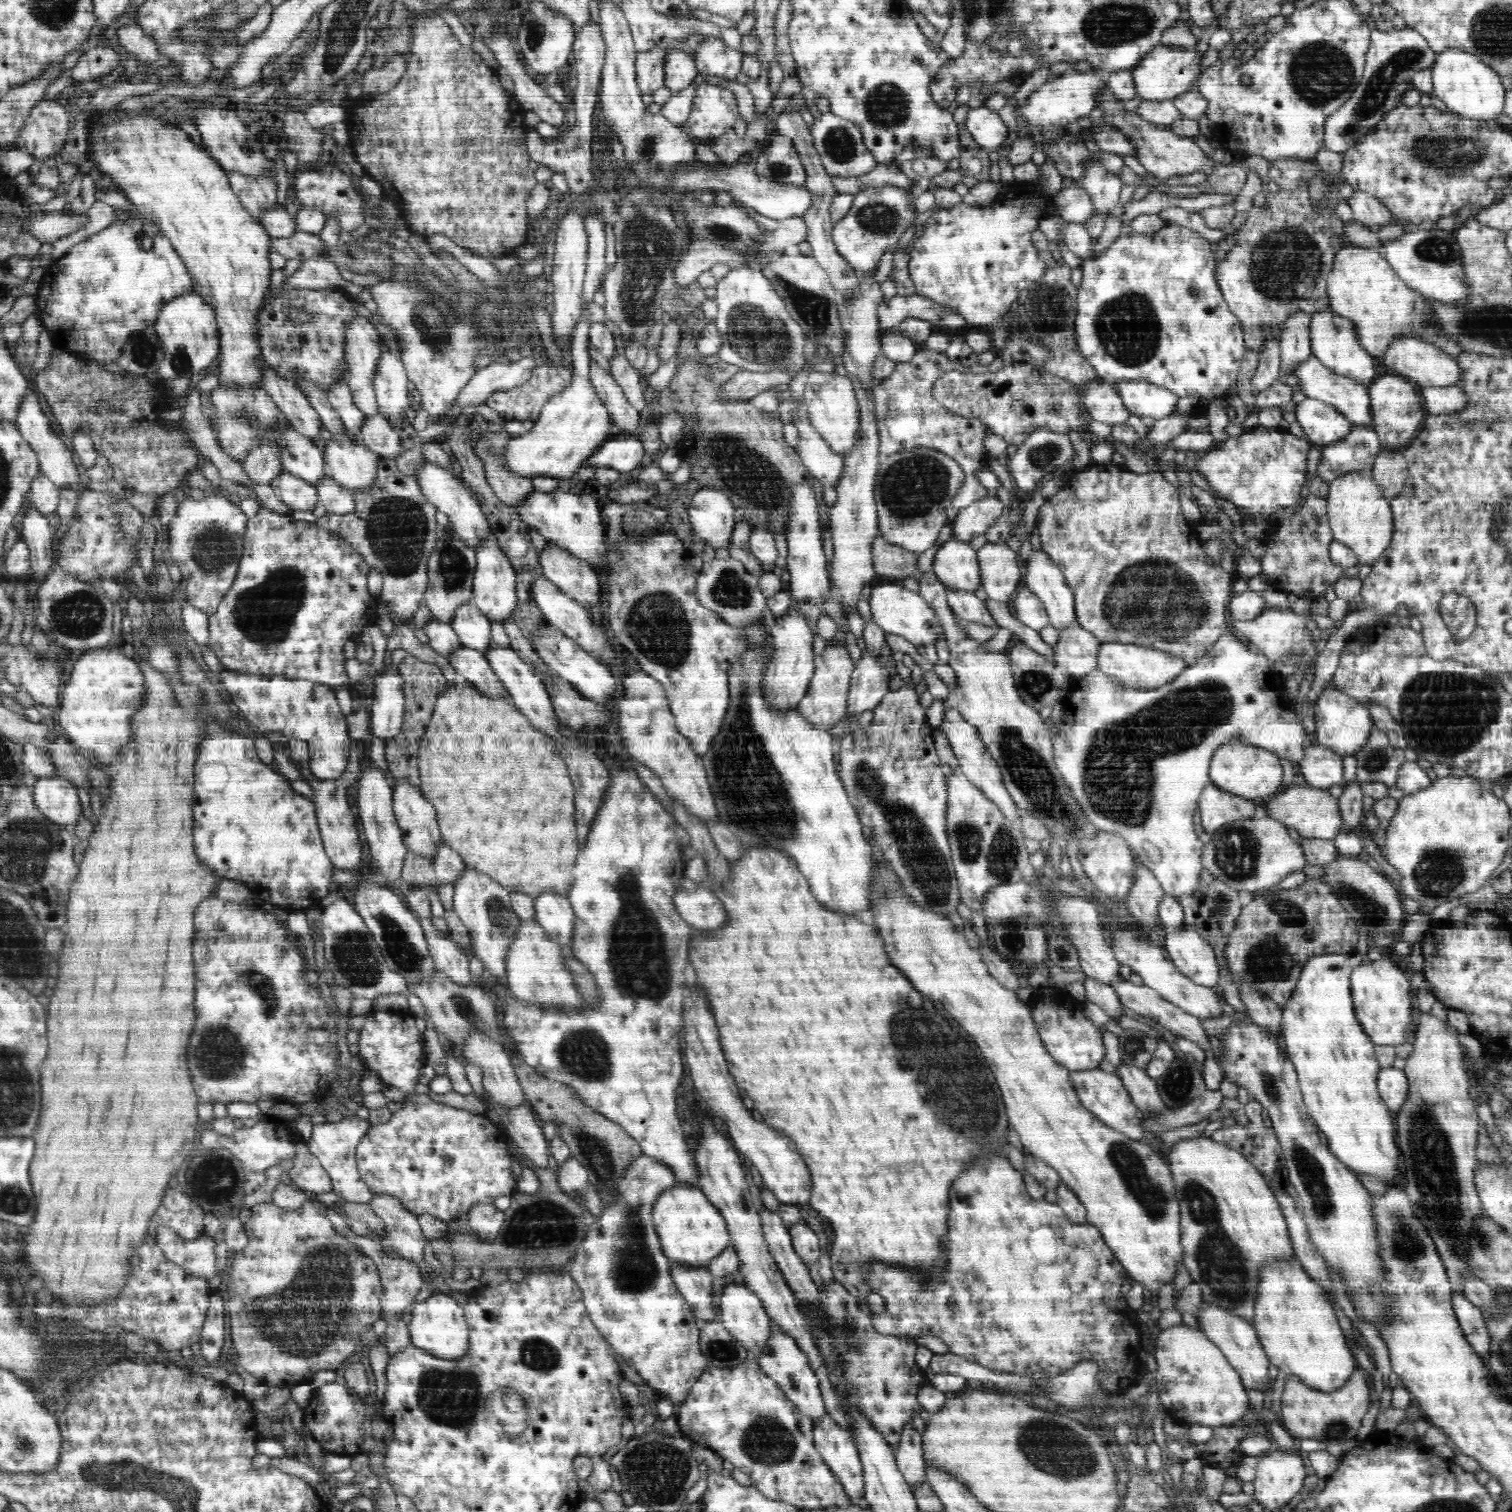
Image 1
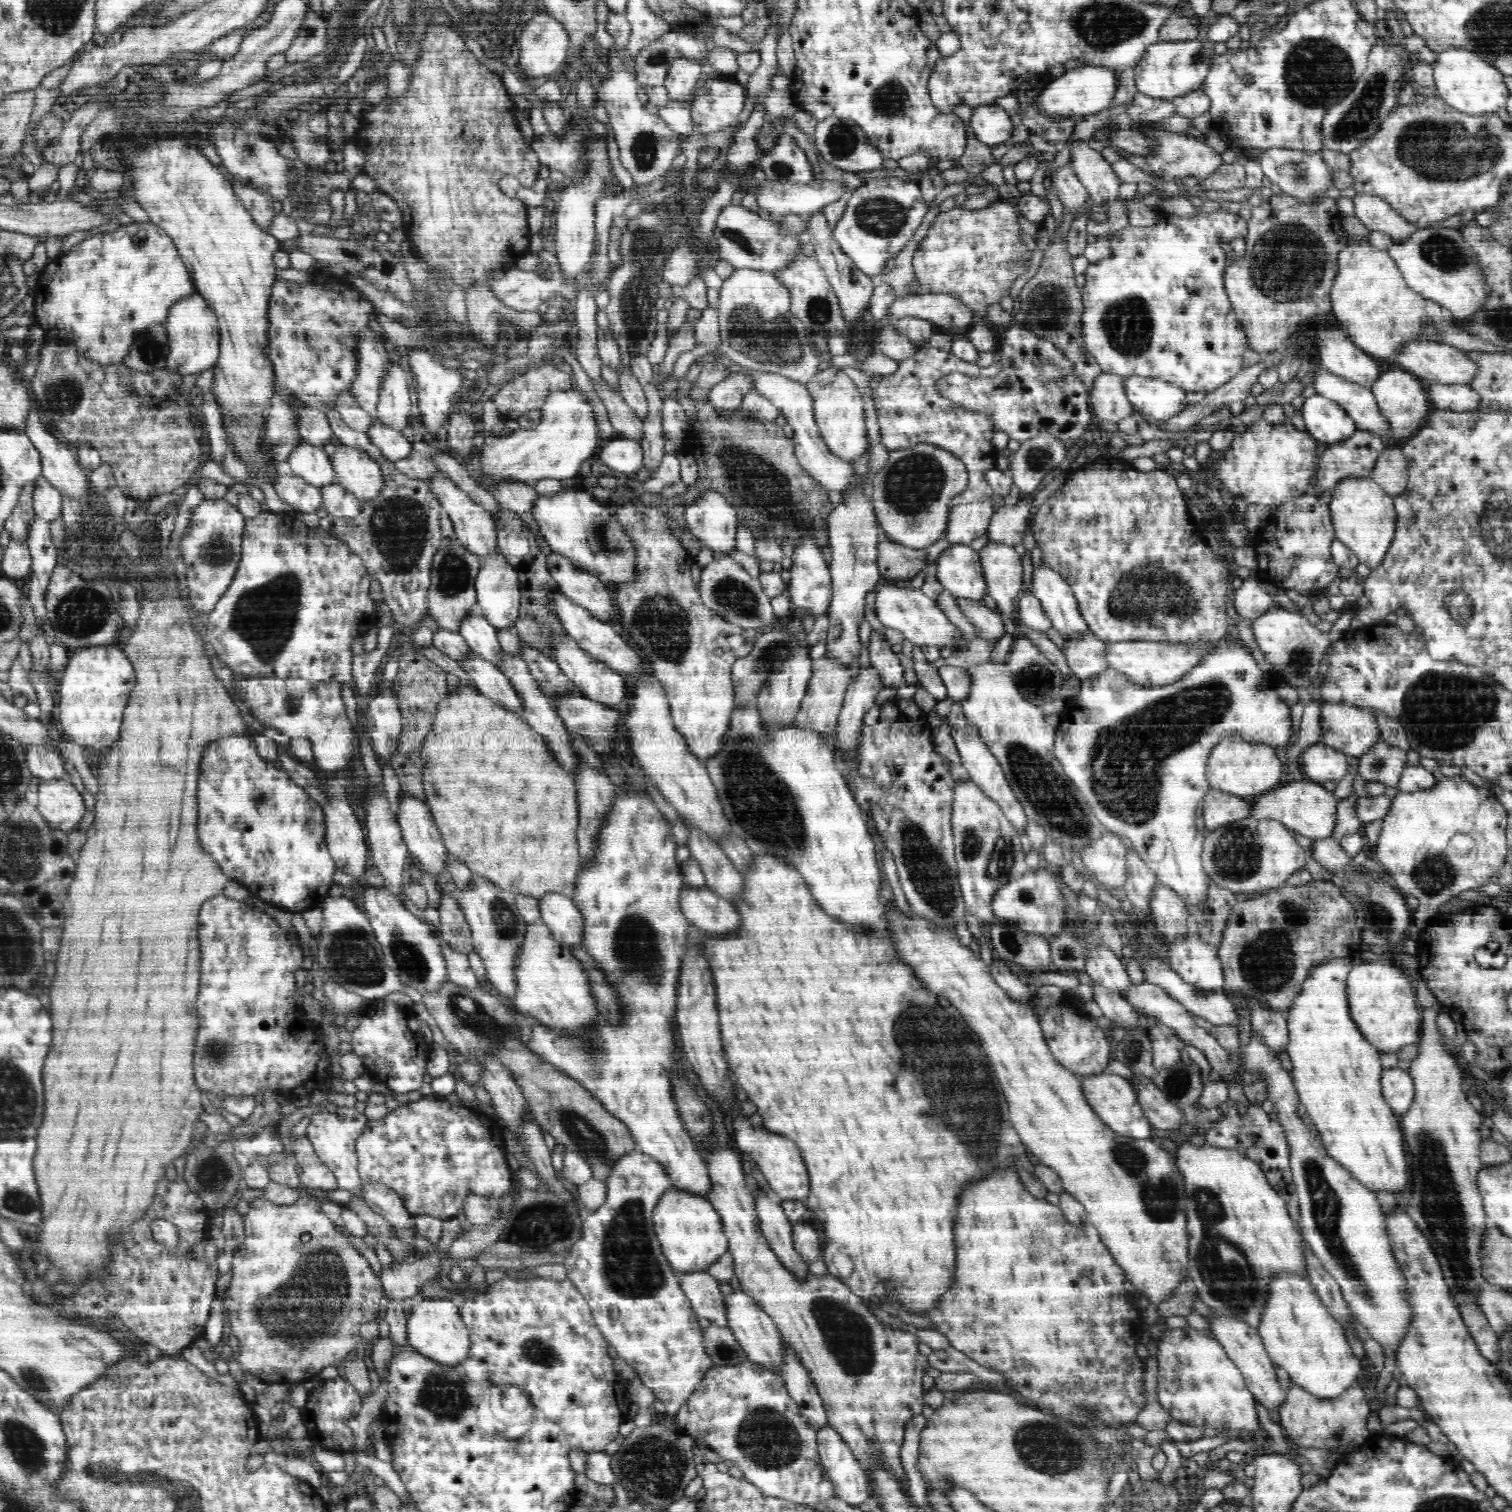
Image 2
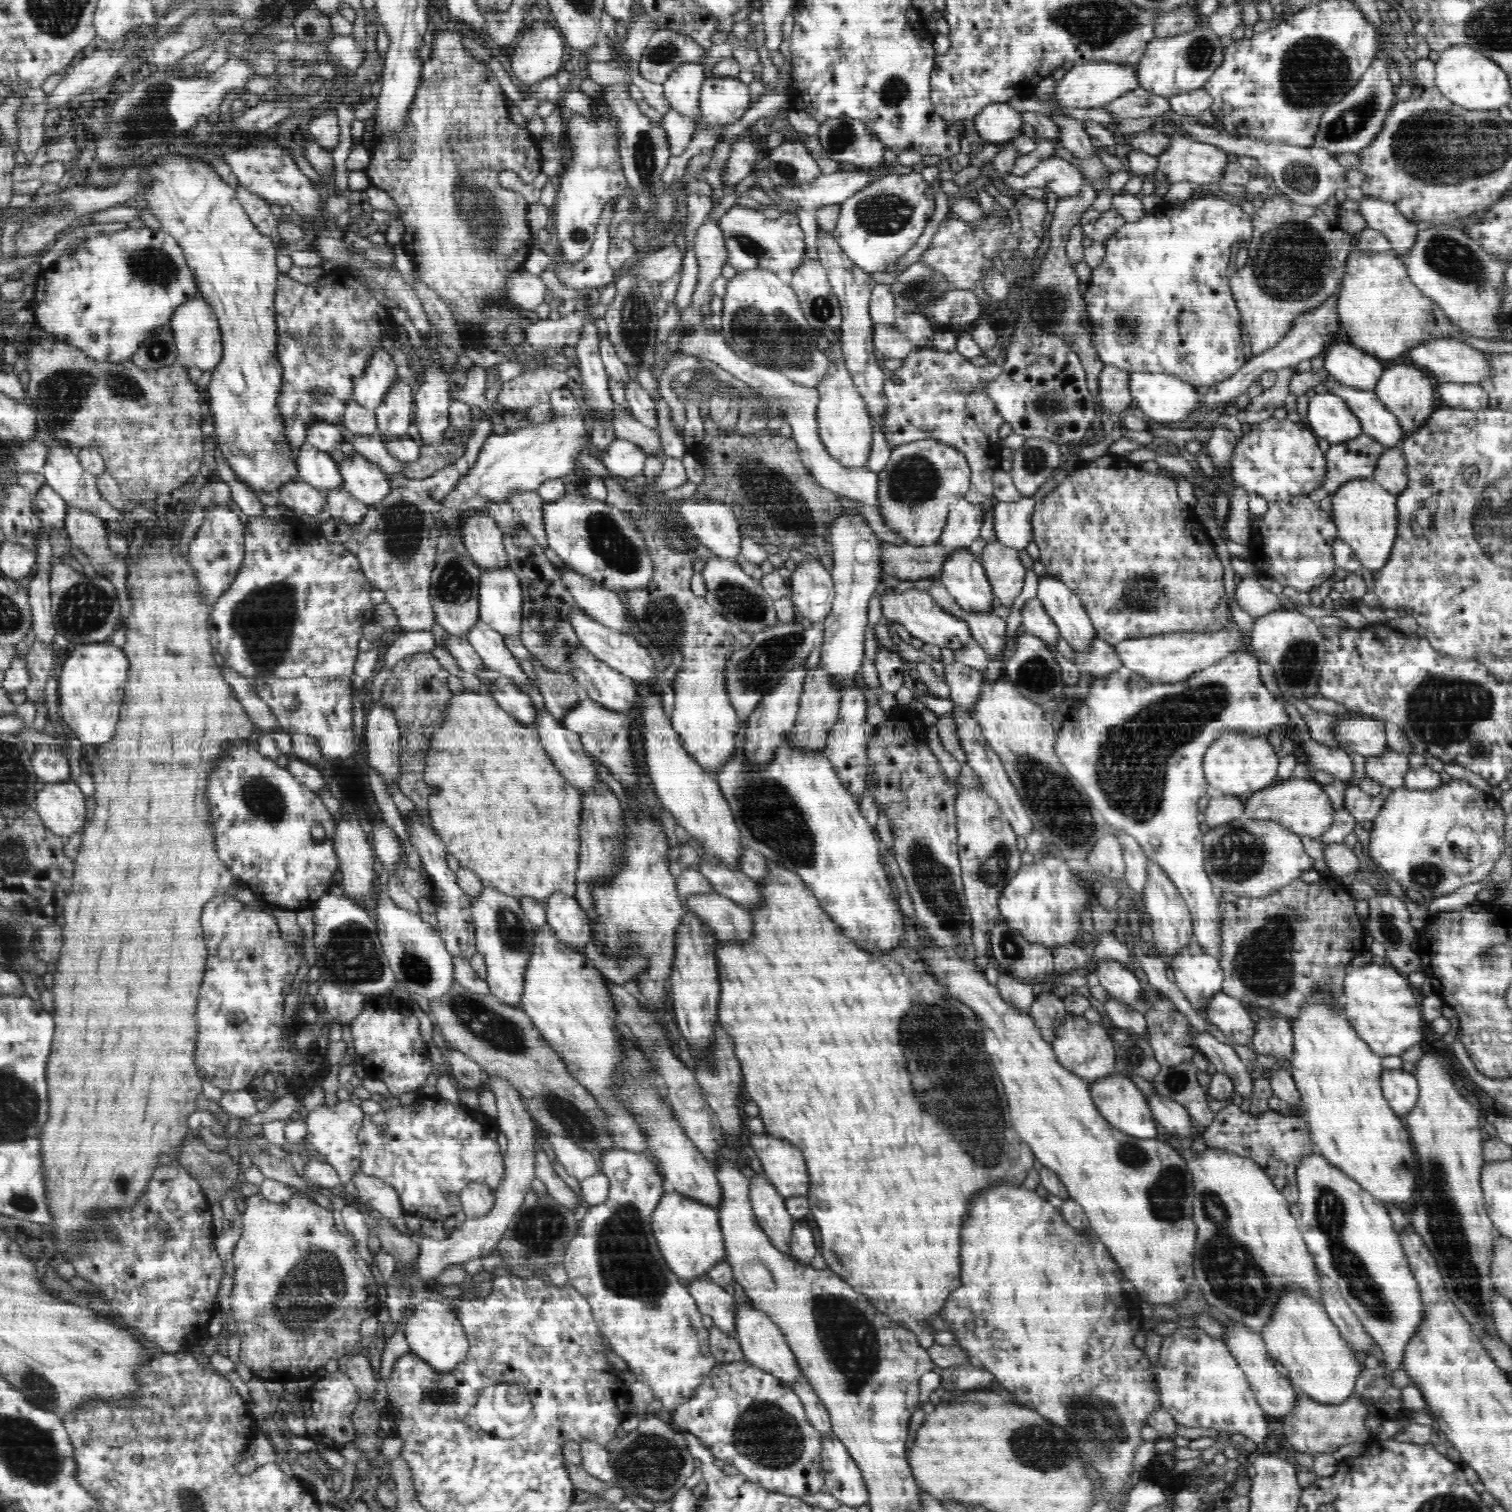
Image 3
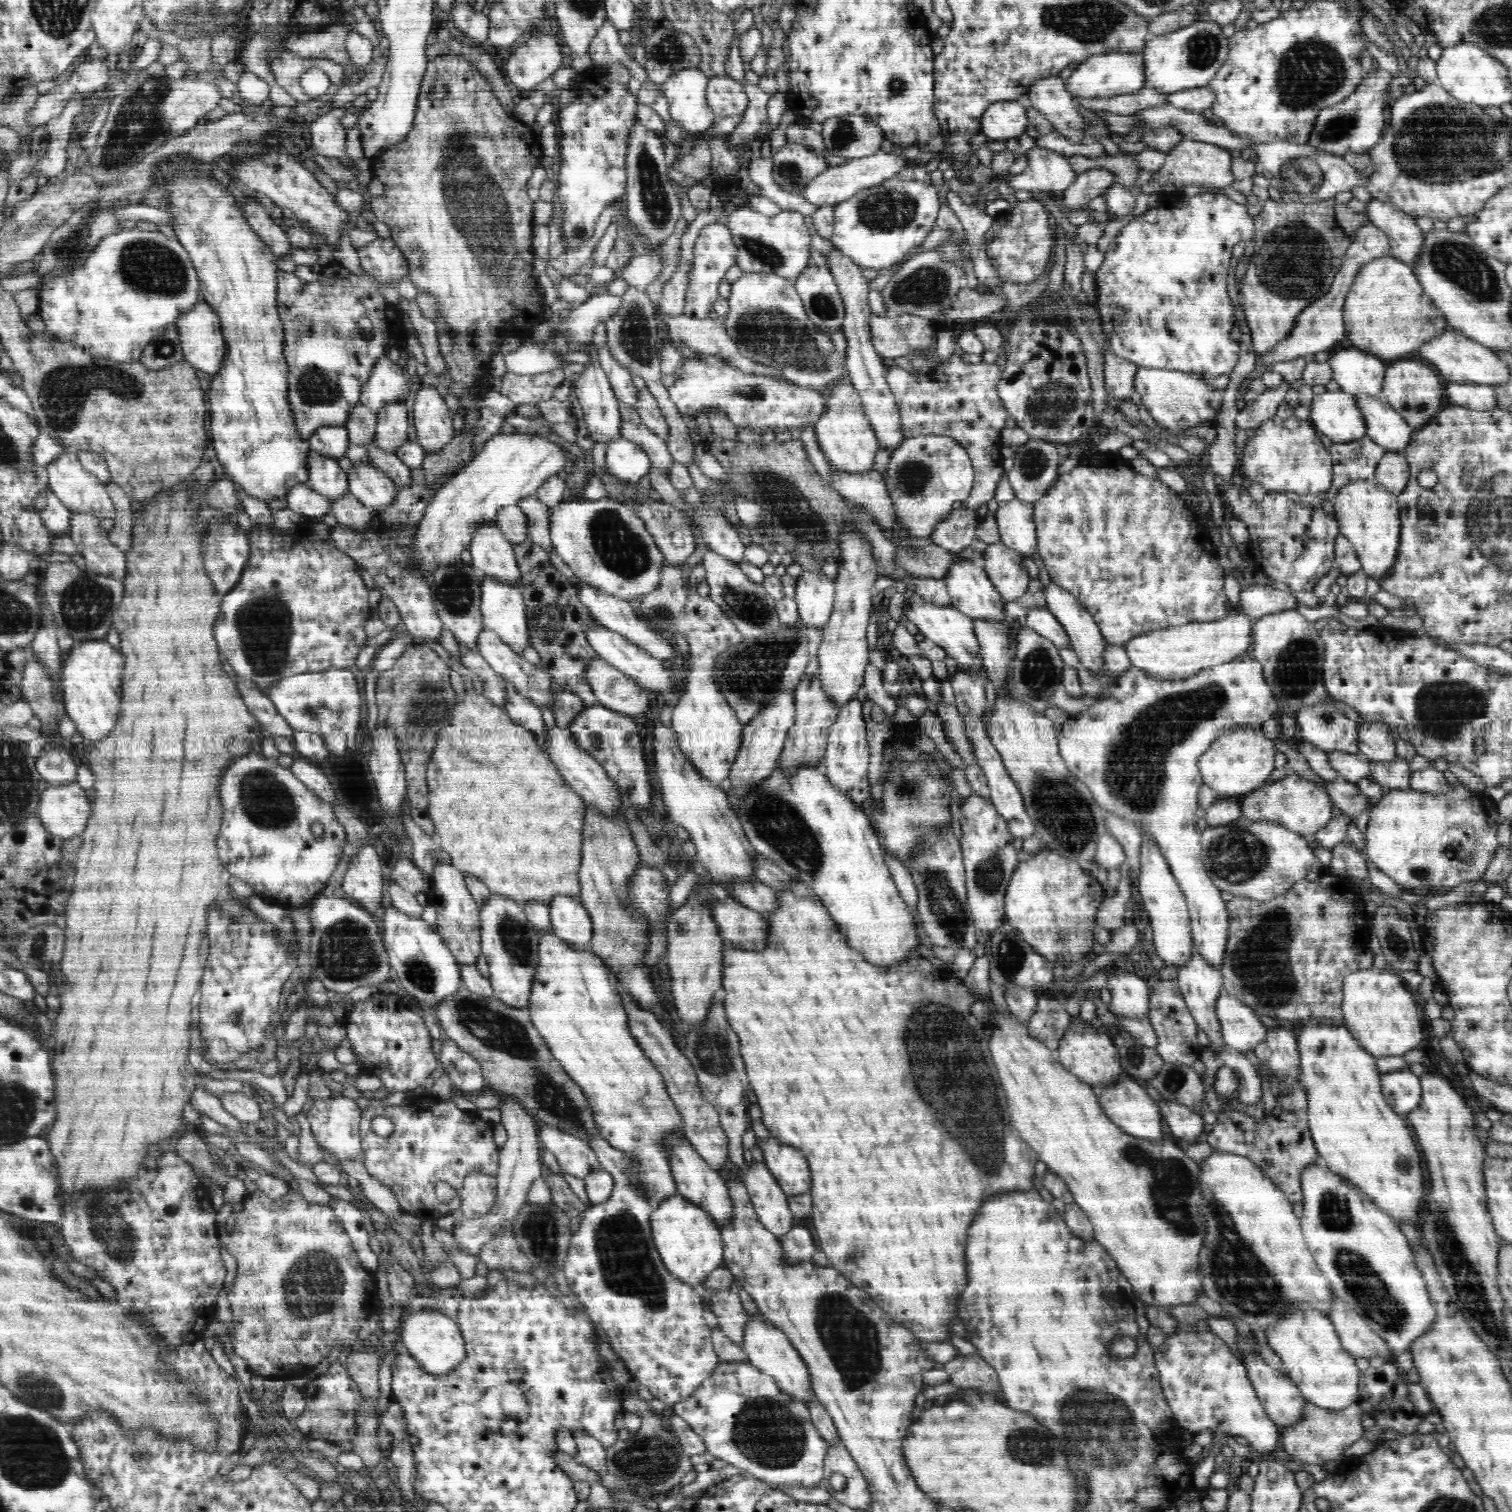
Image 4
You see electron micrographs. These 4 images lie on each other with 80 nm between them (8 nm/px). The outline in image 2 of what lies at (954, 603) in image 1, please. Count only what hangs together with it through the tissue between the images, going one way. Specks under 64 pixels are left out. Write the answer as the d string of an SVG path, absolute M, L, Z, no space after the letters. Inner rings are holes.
M956 597L955 599L958 609L962 611L962 614L968 618L971 624L976 626L978 630L976 637L992 641L995 646L998 640L1009 629L1009 625L1005 622L1003 616L999 612L992 612L983 602L964 600L960 597Z

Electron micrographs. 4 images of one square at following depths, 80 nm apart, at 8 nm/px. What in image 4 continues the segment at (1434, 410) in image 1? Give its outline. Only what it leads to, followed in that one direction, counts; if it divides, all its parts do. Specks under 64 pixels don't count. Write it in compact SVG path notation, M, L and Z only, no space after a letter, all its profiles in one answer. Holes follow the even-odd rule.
M1447 381L1444 387L1447 404L1477 411L1489 411L1497 407L1496 393L1492 385Z

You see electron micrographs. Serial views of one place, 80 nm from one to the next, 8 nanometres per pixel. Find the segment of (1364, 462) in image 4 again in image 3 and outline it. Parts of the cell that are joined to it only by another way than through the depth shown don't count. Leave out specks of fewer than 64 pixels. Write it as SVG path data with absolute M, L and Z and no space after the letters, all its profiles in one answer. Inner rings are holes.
M1364 433L1338 444L1330 444L1325 452L1324 480L1308 497L1321 502L1326 497L1332 497L1345 482L1354 479L1374 480L1376 465L1385 449L1386 446Z

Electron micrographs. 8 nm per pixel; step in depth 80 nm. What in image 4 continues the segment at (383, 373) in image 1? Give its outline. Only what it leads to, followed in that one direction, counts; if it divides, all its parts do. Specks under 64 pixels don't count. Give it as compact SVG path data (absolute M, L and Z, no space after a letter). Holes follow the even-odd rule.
M396 401L380 410L377 410L377 425L375 440L378 447L395 454L395 450L408 440L408 408L405 401Z

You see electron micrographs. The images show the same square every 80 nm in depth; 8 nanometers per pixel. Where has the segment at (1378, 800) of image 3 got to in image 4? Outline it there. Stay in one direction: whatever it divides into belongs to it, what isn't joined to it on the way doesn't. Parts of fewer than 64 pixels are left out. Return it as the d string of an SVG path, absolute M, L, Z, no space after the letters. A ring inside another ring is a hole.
M1338 778L1334 782L1325 782L1327 788L1324 788L1324 790L1328 791L1332 804L1340 808L1344 814L1355 819L1356 816L1372 812L1373 806L1366 799L1366 795L1358 789L1356 783L1348 782L1342 778Z

